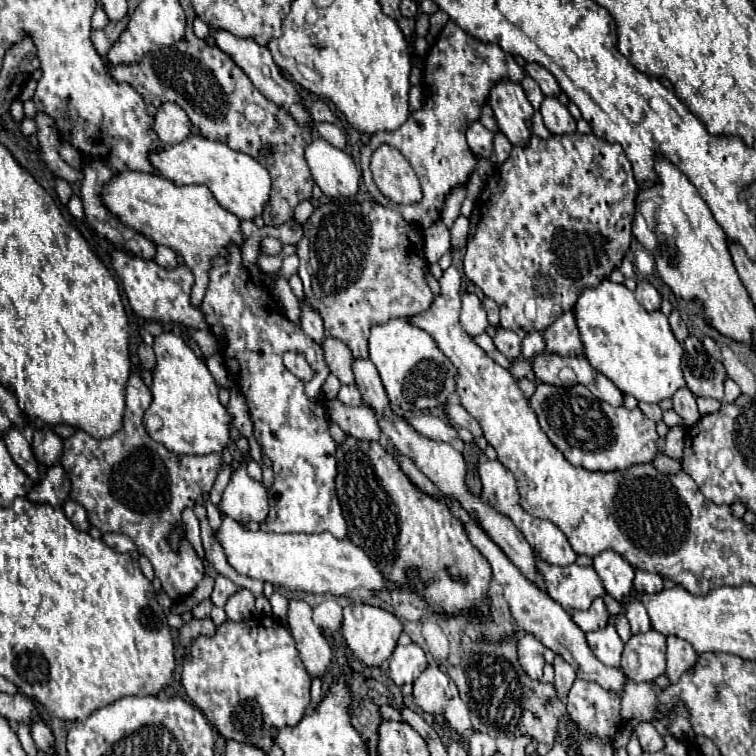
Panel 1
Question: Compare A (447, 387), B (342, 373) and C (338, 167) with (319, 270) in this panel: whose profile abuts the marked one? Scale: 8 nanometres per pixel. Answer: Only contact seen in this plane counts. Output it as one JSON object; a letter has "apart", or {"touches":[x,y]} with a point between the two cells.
{"A":{"touches":[378,324]},"B":{"touches":[344,343]},"C":{"touches":[342,198]}}

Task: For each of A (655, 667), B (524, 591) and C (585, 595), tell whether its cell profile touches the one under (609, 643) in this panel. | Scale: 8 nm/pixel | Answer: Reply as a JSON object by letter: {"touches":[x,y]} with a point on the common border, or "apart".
{"A":{"touches":[621,655]},"B":{"touches":[596,656]},"C":"apart"}

